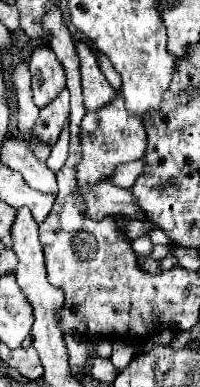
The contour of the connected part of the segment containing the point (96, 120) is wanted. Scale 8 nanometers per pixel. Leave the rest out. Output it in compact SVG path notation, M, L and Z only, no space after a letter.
M116 91L114 99L96 109L86 111L82 123L80 123L80 147L82 147L82 159L76 165L76 177L80 185L94 185L98 181L104 181L112 175L114 167L120 163L128 163L134 159L142 159L144 147L146 147L146 131L138 117L128 115L124 107L124 95L122 91Z

